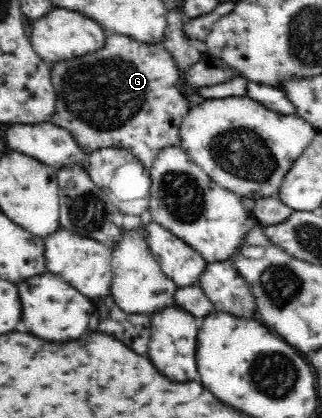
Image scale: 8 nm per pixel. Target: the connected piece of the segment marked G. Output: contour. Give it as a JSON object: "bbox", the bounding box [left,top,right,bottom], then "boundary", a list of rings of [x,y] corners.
{"bbox":[50,34,247,169],"boundary":[[[109,34],[105,44],[95,52],[59,60],[51,66],[51,82],[55,88],[56,106],[50,122],[69,131],[83,151],[91,153],[99,148],[127,149],[148,169],[161,148],[180,146],[179,126],[191,106],[182,93],[187,87],[195,89],[203,100],[245,96],[247,79],[235,77],[213,86],[197,87],[186,82],[185,70],[180,72],[172,54],[162,45],[143,44],[121,34]]]}

